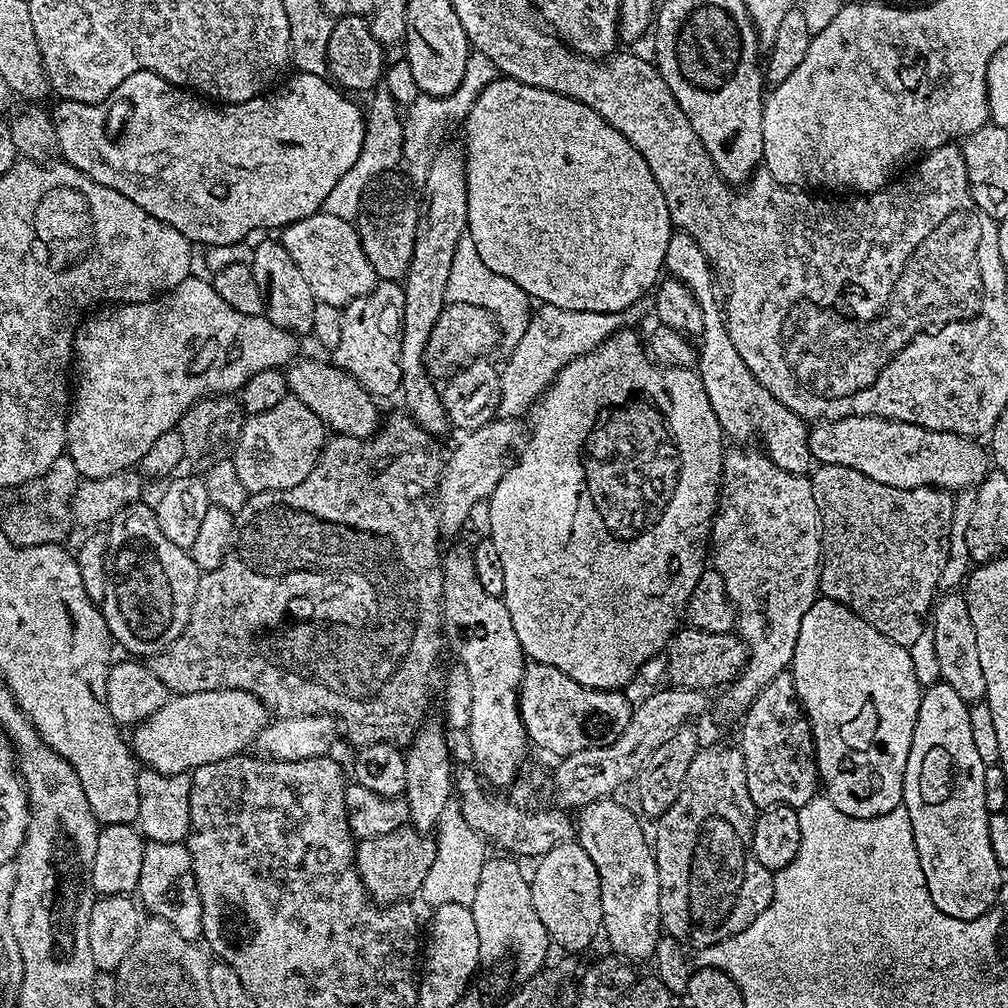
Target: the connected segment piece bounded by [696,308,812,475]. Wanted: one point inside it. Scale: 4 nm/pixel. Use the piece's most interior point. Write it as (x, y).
(741, 404)

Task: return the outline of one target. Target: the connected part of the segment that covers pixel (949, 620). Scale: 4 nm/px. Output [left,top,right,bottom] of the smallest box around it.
[930,591,986,702]

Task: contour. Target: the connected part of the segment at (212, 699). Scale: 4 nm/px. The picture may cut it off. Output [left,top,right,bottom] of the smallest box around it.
[130,688,269,777]

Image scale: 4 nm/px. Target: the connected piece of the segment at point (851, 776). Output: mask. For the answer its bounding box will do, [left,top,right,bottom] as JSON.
[790,598,922,820]

